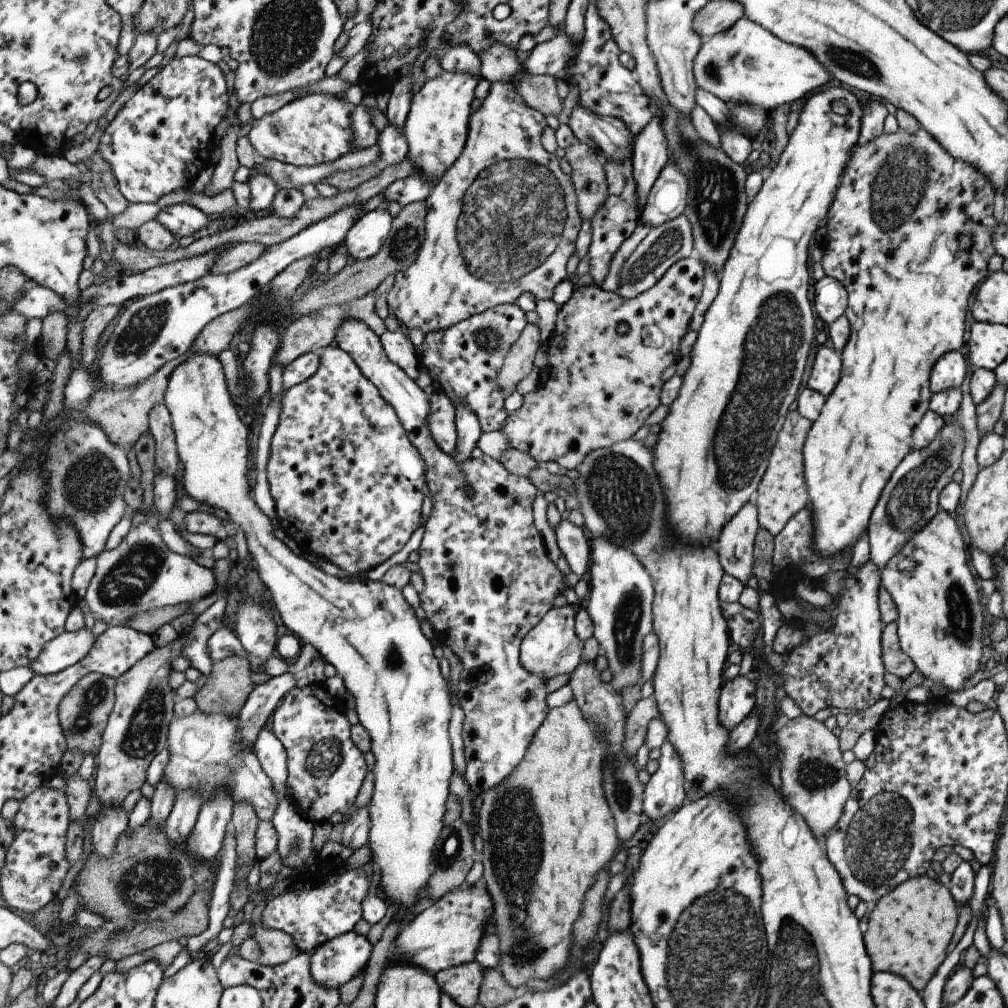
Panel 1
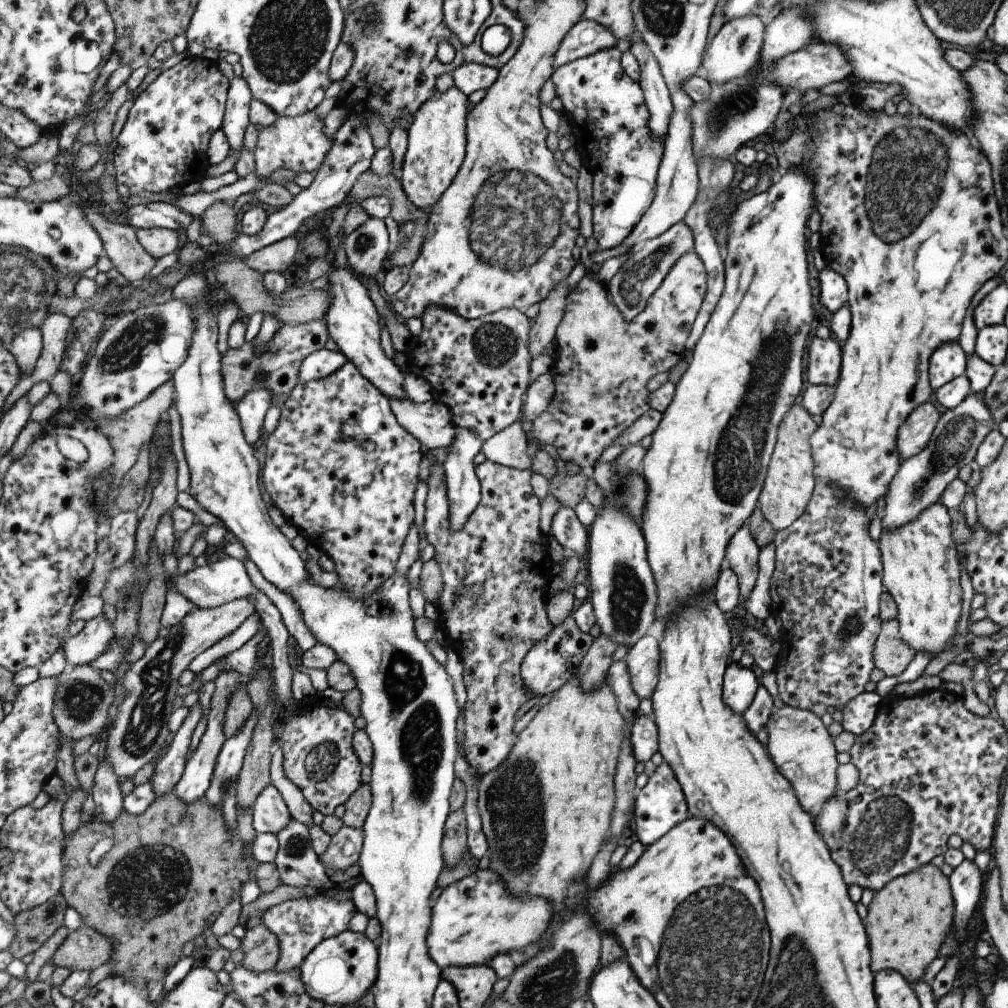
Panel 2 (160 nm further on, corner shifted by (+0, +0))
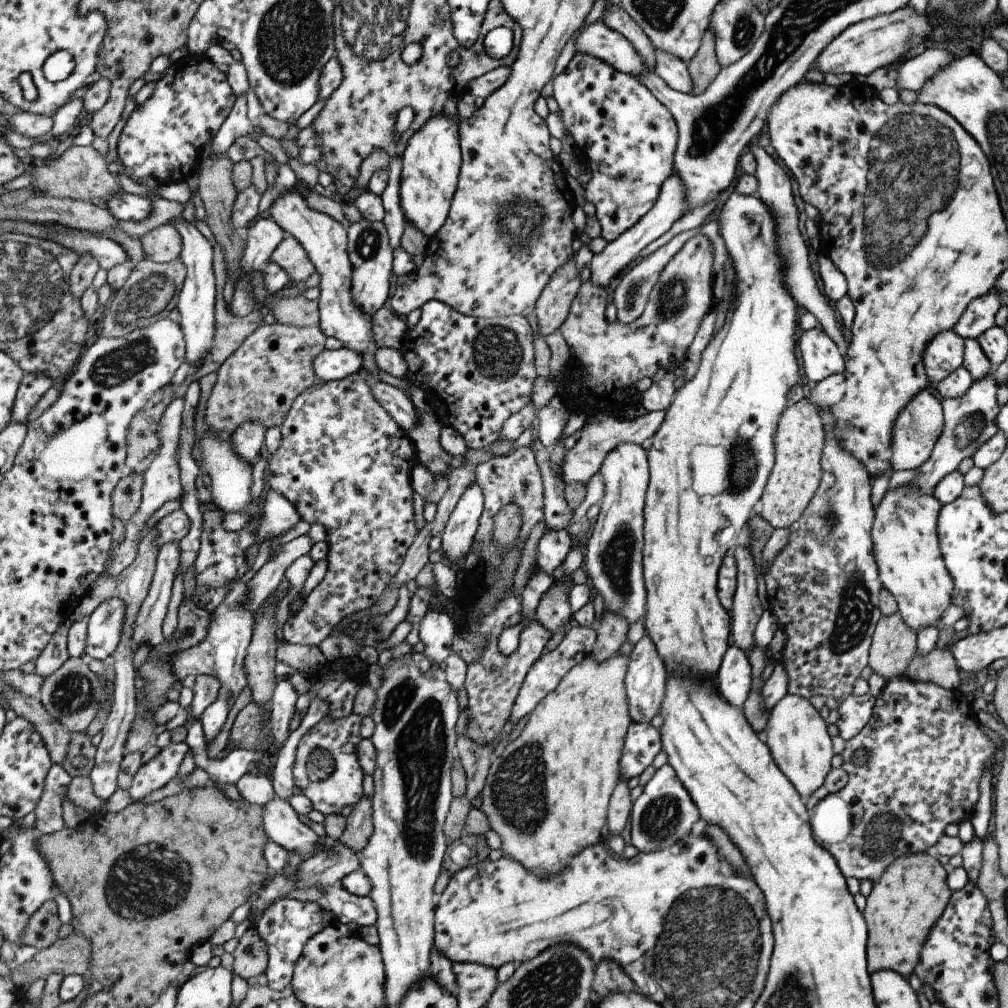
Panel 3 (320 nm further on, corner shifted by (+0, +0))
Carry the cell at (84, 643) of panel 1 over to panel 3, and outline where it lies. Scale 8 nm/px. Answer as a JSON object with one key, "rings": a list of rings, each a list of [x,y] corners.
{"rings":[[[119,596],[104,600],[88,618],[88,658],[111,661],[122,642],[128,614],[127,603]]]}

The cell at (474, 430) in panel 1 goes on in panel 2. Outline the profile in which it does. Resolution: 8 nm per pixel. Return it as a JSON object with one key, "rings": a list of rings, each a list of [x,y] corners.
{"rings":[[[458,428],[454,443],[450,447],[448,459],[444,464],[450,502],[450,525],[455,532],[465,529],[471,515],[477,510],[479,503],[482,501],[482,484],[477,476],[473,458],[481,452],[484,442],[485,440],[479,438],[474,430]]]}

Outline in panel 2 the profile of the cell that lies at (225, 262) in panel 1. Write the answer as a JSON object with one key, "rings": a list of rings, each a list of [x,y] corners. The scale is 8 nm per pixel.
{"rings":[[[295,236],[284,238],[249,255],[249,264],[263,274],[287,272],[297,262],[299,241]]]}

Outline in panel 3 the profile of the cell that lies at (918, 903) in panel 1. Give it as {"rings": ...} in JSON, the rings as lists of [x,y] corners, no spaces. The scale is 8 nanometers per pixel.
{"rings":[[[925,852],[909,853],[895,860],[879,875],[879,880],[872,883],[873,888],[865,897],[865,910],[863,918],[867,924],[867,972],[883,970],[887,968],[894,970],[905,978],[916,971],[919,951],[927,936],[928,930],[933,926],[935,918],[943,912],[952,891],[945,883],[947,868],[939,863],[937,859]]]}

